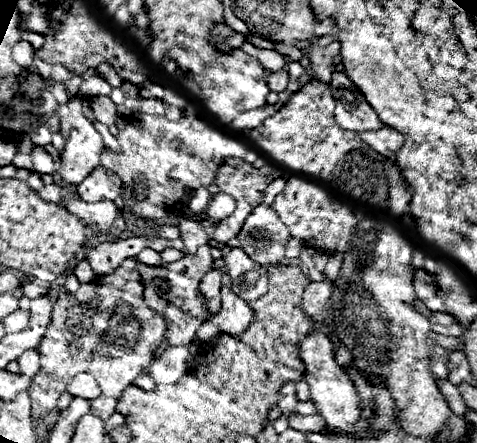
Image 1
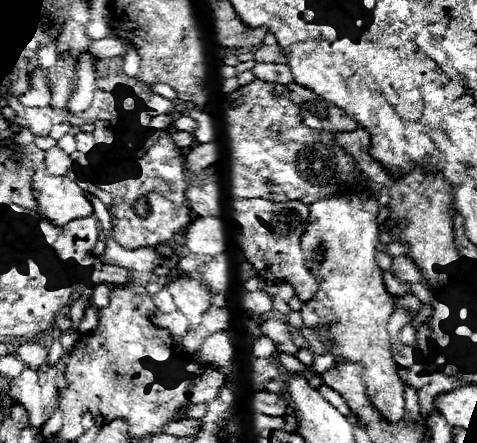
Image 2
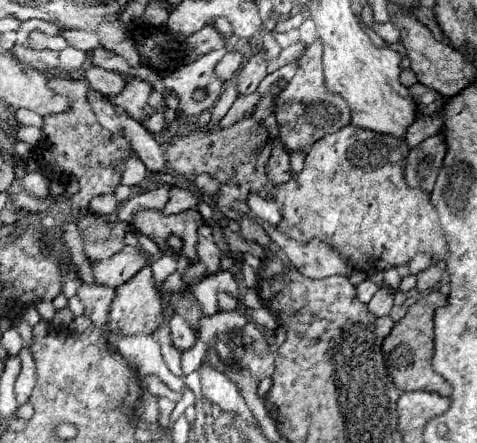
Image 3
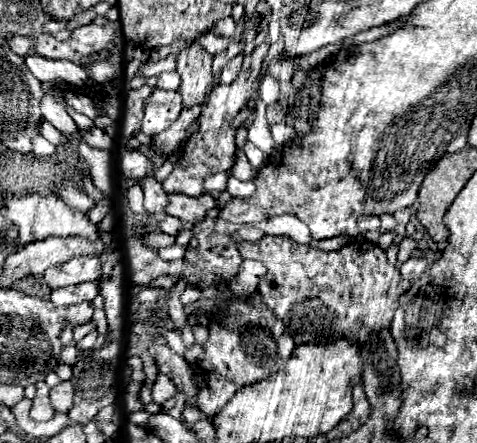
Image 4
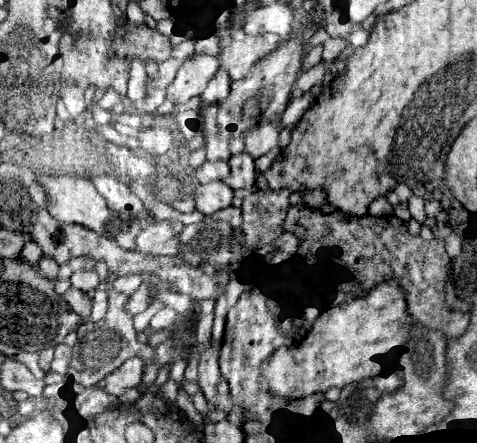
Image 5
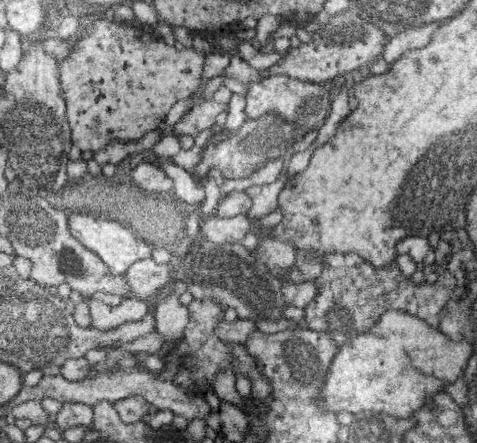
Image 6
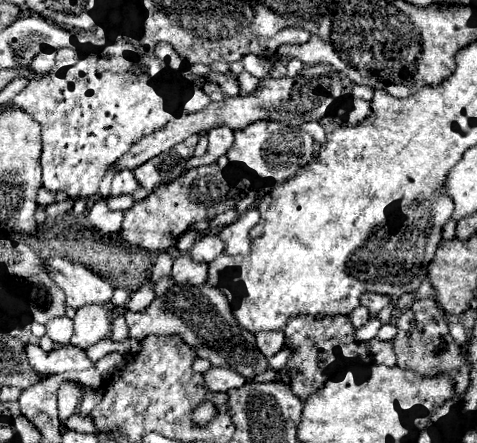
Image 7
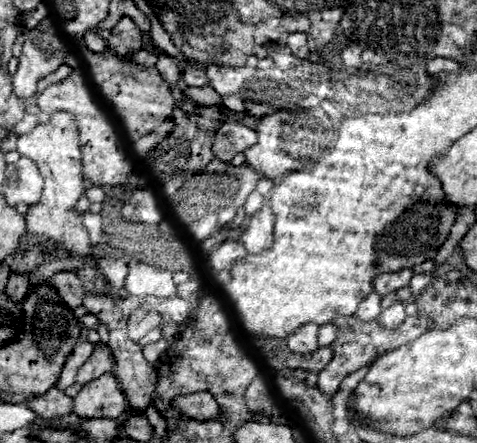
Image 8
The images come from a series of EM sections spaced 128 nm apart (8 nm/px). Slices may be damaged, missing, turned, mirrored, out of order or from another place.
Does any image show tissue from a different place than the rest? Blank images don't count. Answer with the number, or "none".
none

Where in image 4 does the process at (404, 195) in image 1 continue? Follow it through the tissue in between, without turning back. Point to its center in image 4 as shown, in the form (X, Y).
(356, 288)

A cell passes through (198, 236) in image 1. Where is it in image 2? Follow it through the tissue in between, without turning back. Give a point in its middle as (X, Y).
(191, 296)

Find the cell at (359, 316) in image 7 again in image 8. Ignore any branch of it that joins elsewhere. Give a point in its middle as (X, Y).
(370, 309)

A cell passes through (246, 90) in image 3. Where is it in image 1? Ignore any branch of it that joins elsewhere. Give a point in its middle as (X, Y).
(265, 239)

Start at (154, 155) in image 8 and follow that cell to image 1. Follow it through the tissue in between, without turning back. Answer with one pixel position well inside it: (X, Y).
(105, 183)

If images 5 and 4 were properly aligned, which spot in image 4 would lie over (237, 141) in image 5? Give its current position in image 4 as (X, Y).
(193, 180)

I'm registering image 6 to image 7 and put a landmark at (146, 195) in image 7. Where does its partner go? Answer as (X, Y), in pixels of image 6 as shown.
(177, 159)

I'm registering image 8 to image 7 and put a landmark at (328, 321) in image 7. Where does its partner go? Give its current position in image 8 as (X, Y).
(354, 303)

